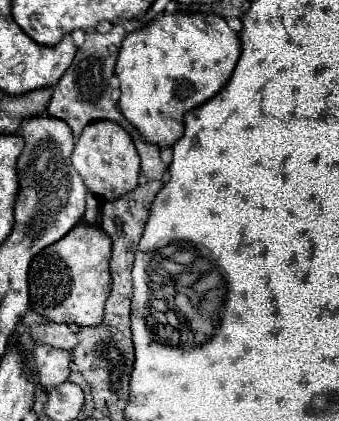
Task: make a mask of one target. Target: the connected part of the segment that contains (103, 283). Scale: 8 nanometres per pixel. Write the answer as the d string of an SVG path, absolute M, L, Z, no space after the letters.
M77 224L69 234L43 248L29 266L30 308L37 314L77 326L97 326L103 322L103 308L111 294L111 238L93 224Z

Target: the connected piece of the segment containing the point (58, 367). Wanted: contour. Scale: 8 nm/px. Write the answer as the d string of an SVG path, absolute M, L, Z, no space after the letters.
M37 346L33 352L33 370L39 382L51 390L67 382L71 374L71 354L67 350L55 350L51 346Z

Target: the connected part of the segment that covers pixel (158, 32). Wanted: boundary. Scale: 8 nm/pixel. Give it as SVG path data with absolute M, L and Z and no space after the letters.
M185 12L159 14L157 20L151 22L149 26L127 34L127 38L121 44L115 66L115 74L121 80L119 110L137 128L137 132L147 144L159 148L171 148L183 136L185 130L183 114L211 100L211 96L215 96L227 84L239 60L239 54L241 54L239 34L233 32L221 16L185 14Z

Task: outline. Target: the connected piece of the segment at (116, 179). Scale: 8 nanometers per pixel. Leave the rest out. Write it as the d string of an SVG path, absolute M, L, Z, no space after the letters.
M93 122L79 136L75 150L71 154L75 170L81 174L87 190L103 200L117 200L127 192L137 188L139 182L139 156L131 136L115 122Z

